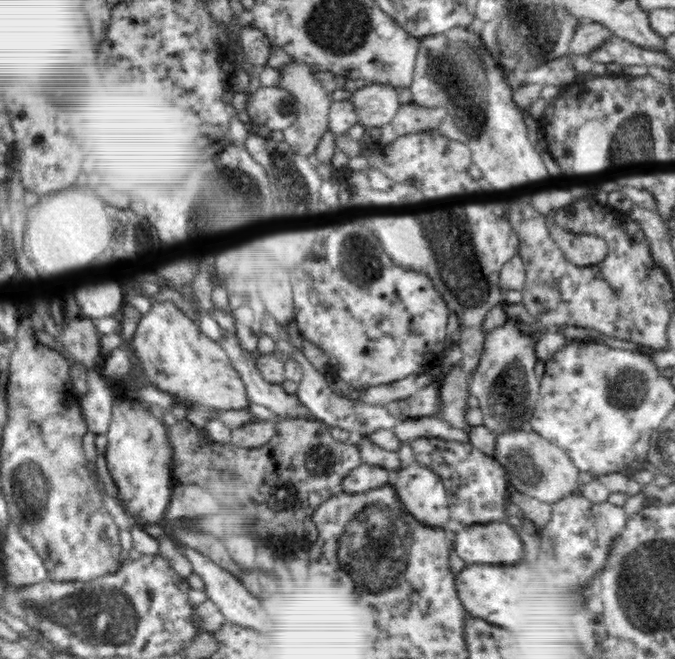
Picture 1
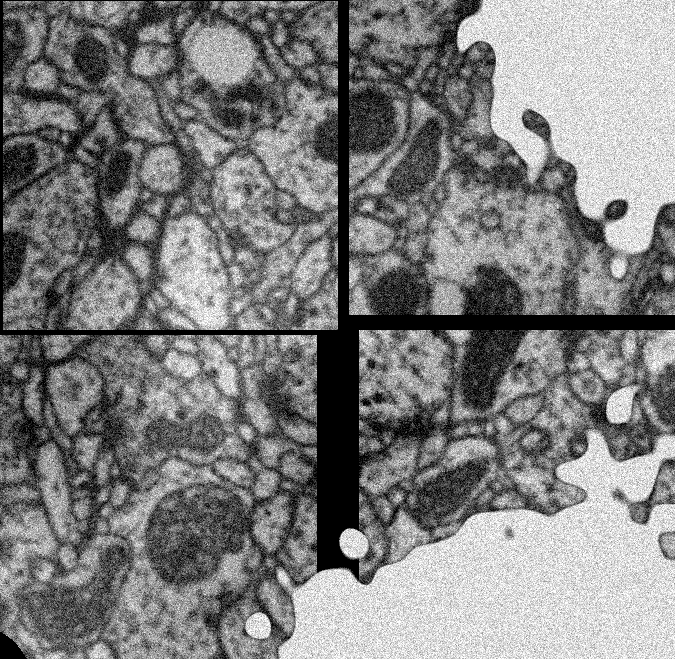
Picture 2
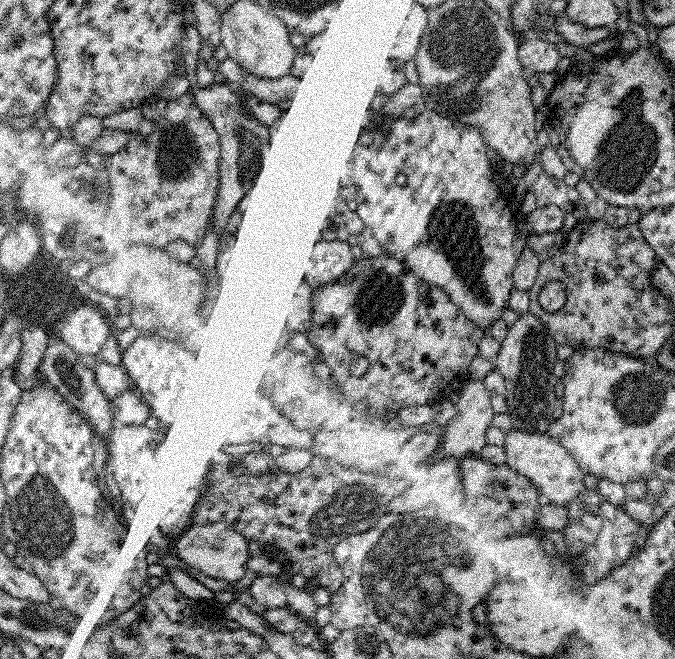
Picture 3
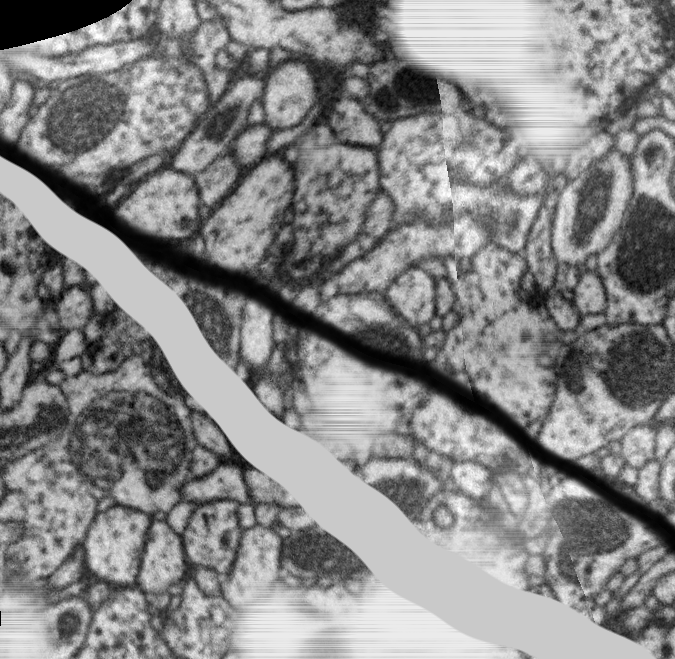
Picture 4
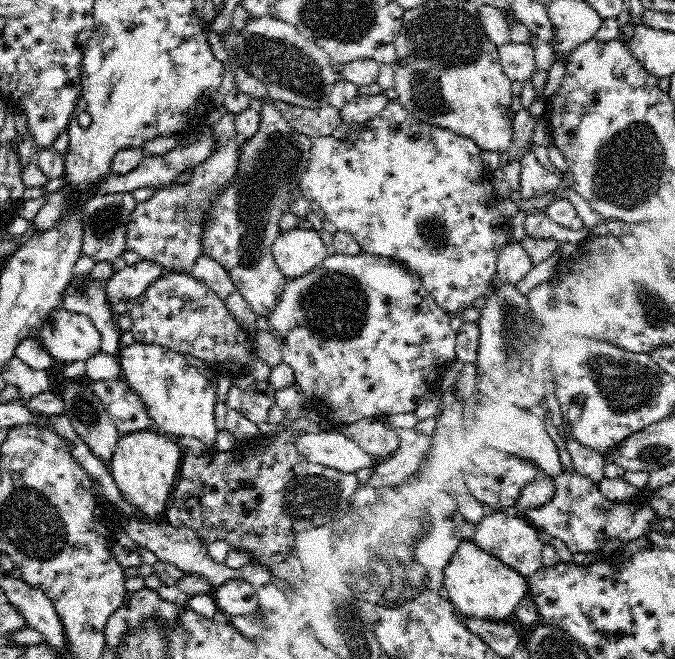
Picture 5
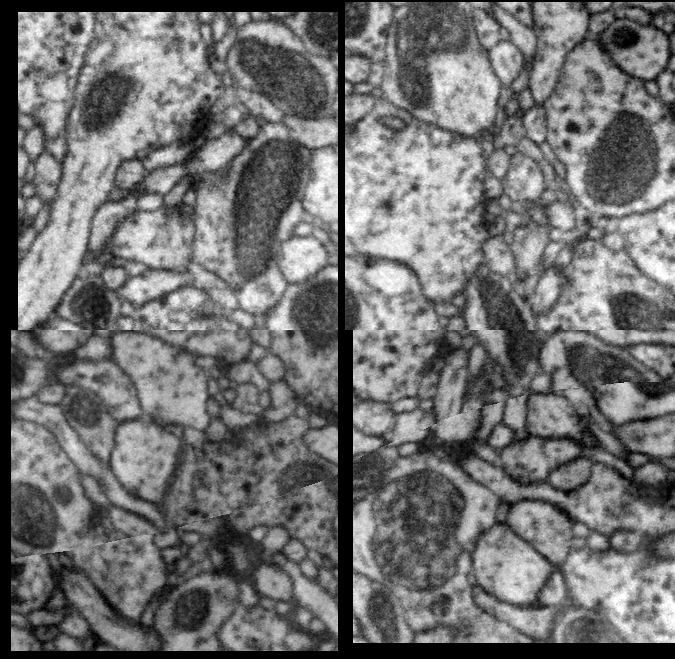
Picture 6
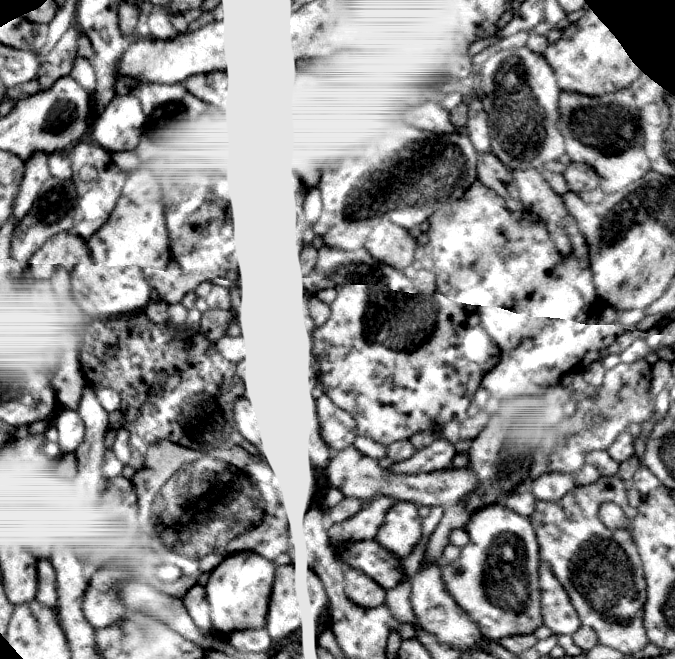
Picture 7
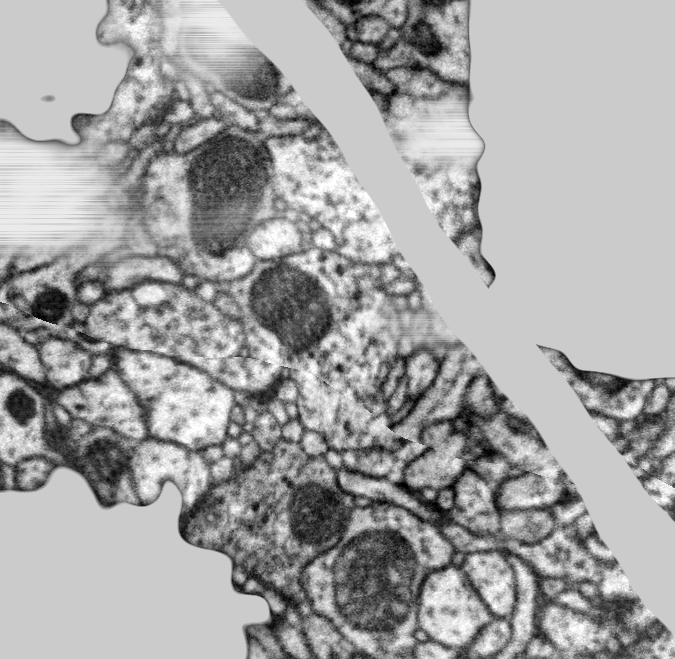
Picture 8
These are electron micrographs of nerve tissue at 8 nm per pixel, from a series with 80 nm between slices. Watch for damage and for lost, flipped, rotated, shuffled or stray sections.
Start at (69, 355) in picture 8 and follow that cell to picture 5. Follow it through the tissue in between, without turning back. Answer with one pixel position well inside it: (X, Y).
(70, 337)

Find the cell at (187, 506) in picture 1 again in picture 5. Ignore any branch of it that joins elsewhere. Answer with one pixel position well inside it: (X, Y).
(183, 547)

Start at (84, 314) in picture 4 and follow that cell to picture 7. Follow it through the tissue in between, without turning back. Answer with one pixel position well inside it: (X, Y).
(69, 425)

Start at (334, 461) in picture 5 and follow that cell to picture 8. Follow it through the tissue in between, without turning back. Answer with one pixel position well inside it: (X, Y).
(375, 489)

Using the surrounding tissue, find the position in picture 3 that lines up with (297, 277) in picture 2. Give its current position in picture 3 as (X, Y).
(293, 327)

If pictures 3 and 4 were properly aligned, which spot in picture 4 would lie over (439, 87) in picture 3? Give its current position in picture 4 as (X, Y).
(584, 356)

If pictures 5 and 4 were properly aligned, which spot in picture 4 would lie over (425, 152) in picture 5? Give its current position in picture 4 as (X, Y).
(528, 374)

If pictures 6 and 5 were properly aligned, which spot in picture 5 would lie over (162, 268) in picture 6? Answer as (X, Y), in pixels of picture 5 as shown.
(161, 258)

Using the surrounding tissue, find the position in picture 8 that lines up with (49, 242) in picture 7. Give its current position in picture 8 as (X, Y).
(132, 468)

